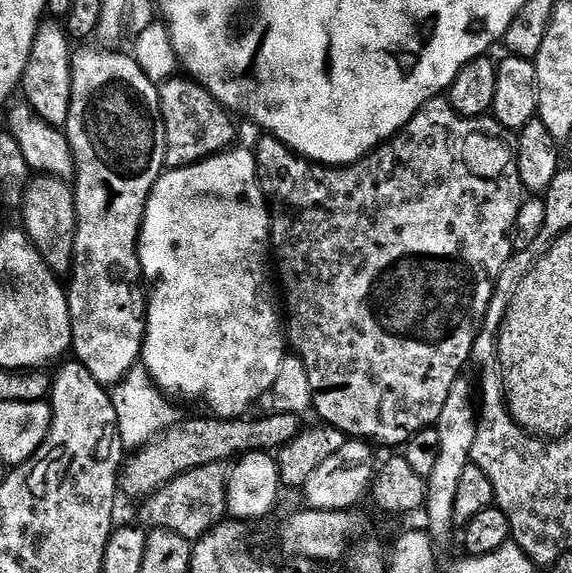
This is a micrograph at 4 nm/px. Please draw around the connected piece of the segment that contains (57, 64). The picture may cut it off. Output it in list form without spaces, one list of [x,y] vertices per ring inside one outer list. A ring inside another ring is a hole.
[[[42,21],[38,25],[36,36],[29,49],[28,60],[24,64],[21,81],[19,83],[20,93],[23,92],[24,103],[31,107],[37,118],[44,124],[54,127],[64,127],[68,108],[71,103],[71,92],[69,89],[69,65],[71,49],[70,41],[64,27],[55,22]]]

